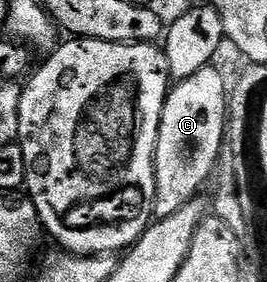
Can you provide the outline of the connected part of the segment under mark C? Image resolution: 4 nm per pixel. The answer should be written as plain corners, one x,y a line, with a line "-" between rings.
212,65
205,66
195,76
176,83
165,98
157,147
153,157
157,201
153,212
157,218
175,216
181,208
194,201
197,194
214,177
220,160
221,146
227,141
227,93
222,77

